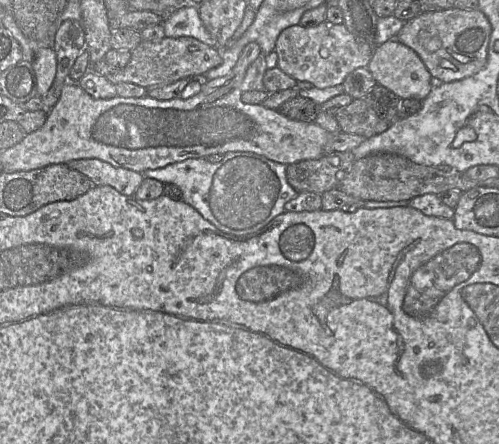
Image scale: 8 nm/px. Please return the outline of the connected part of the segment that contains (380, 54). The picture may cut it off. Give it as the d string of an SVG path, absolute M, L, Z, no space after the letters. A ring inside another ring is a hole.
M396 39L377 45L367 68L377 84L386 87L401 99L414 98L422 101L433 85L433 77L417 53Z

